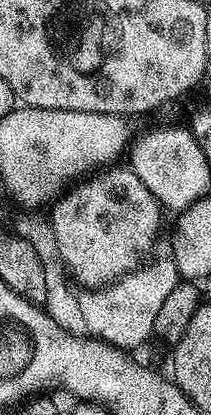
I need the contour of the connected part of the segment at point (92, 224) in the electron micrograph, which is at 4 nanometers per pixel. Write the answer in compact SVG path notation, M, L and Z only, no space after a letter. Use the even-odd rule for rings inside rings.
M126 164L107 165L74 185L49 207L48 219L69 277L94 292L133 273L151 257L162 230L164 207Z

